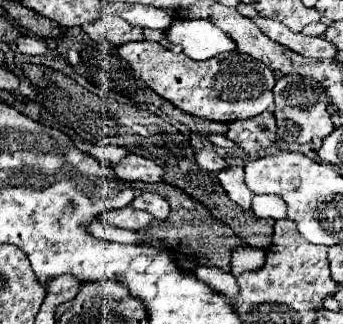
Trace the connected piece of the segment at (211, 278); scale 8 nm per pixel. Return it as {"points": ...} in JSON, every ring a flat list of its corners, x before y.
{"points":[[197,266,197,268,195,268,195,276,197,276,201,282,209,282,209,286,211,286,213,290,225,292,227,296,237,296,237,294,239,294,235,276,229,274,229,272,223,272,223,270,219,270,219,268,209,268,209,266]]}

